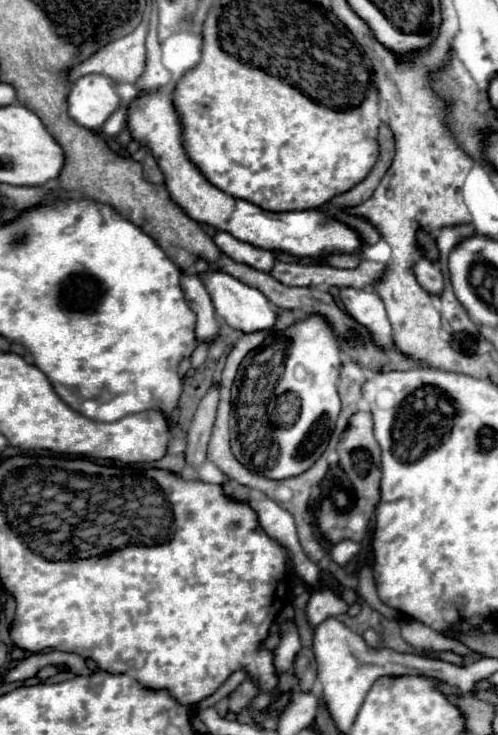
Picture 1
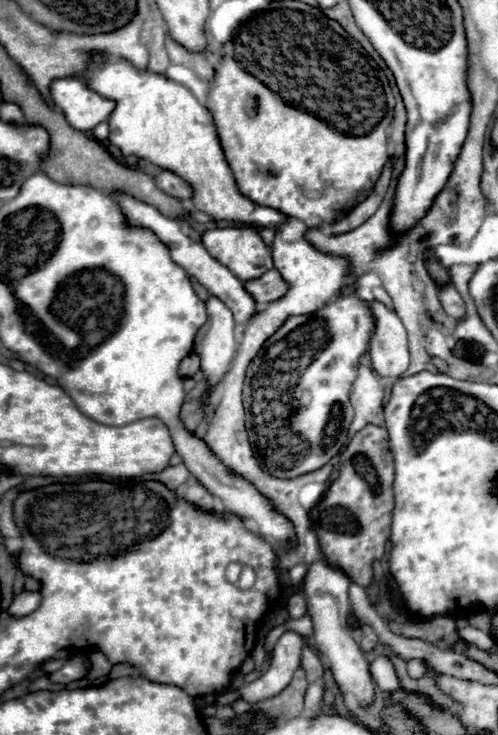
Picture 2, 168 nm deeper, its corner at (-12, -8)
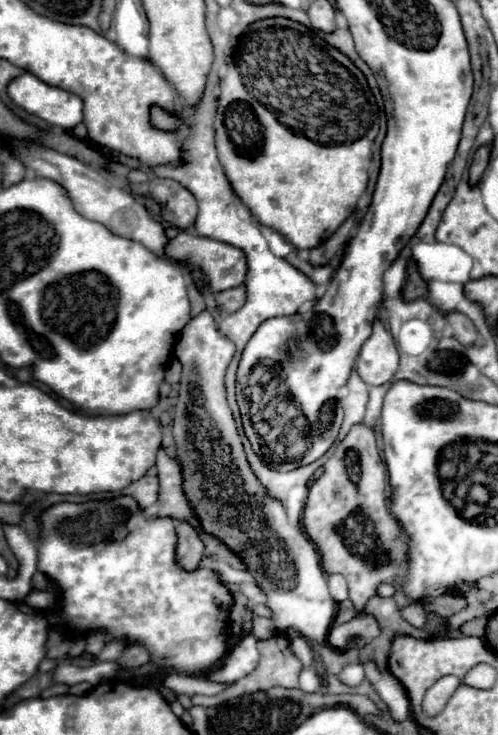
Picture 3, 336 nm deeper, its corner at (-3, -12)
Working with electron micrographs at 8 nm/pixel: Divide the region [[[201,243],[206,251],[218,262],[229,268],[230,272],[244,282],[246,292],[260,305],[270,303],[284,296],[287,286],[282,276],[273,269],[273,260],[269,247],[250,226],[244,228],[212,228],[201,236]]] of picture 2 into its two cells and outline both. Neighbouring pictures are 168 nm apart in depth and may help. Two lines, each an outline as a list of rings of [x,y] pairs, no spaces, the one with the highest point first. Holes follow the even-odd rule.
[[[250,226],[244,228],[212,228],[201,236],[201,243],[206,251],[218,262],[229,268],[230,272],[239,280],[250,281],[260,278],[268,270],[273,269],[273,260],[269,247]]]
[[[275,269],[268,270],[260,278],[245,281],[244,288],[255,300],[257,306],[277,300],[284,296],[287,290],[286,282]]]

